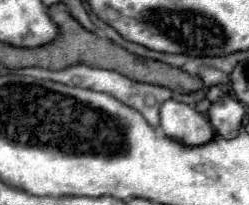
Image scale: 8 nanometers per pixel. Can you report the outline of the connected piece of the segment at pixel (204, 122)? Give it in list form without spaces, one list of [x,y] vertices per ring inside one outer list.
[[[167,100],[161,106],[161,126],[159,128],[167,138],[179,140],[179,144],[187,144],[187,146],[207,144],[215,138],[215,130],[203,114],[175,100]]]

